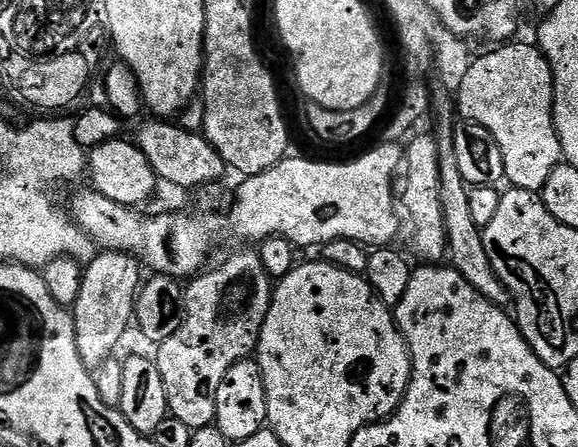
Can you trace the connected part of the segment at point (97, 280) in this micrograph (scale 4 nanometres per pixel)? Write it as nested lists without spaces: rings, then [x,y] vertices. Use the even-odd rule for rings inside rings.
[[[98,252],[85,263],[80,284],[80,296],[75,300],[72,313],[76,328],[76,346],[86,369],[94,372],[115,353],[126,329],[136,318],[138,292],[143,285],[143,267],[129,254]]]

